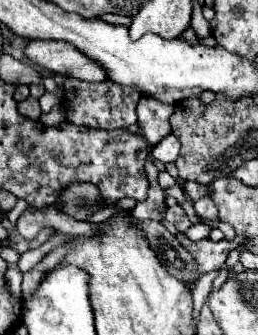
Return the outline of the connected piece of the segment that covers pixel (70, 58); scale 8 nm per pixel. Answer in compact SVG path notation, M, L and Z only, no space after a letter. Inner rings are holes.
M30 40L24 50L30 62L42 66L44 70L60 76L72 76L86 82L102 82L108 74L84 52L78 52L76 46L66 42L50 42L50 40Z

